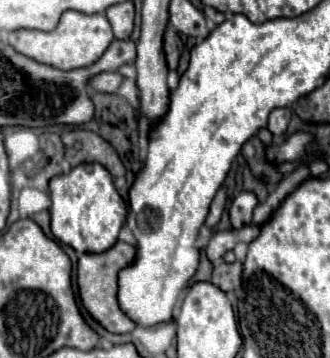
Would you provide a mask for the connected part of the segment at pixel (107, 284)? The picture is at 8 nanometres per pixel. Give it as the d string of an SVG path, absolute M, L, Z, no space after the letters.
M114 243L108 251L104 253L84 253L78 259L78 289L80 289L80 299L84 307L90 311L90 315L100 321L110 333L130 333L136 329L136 323L128 319L120 305L118 305L118 271L132 265L136 257L136 249L128 243Z

